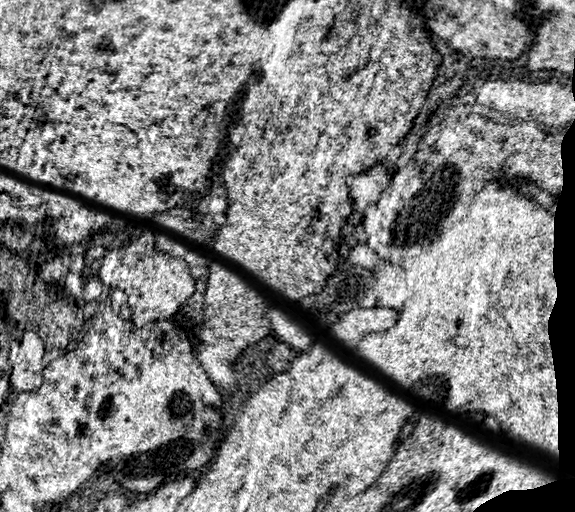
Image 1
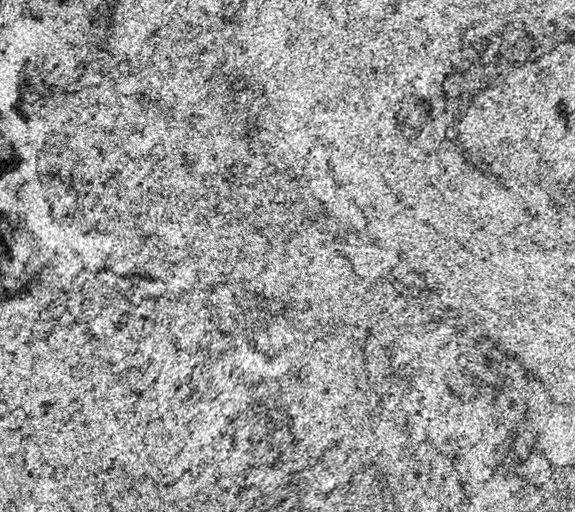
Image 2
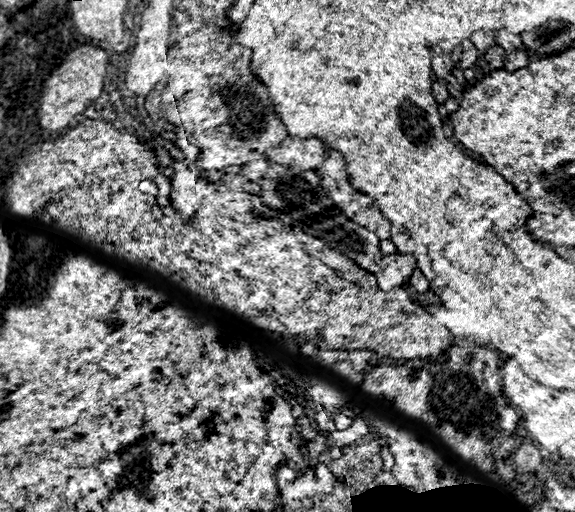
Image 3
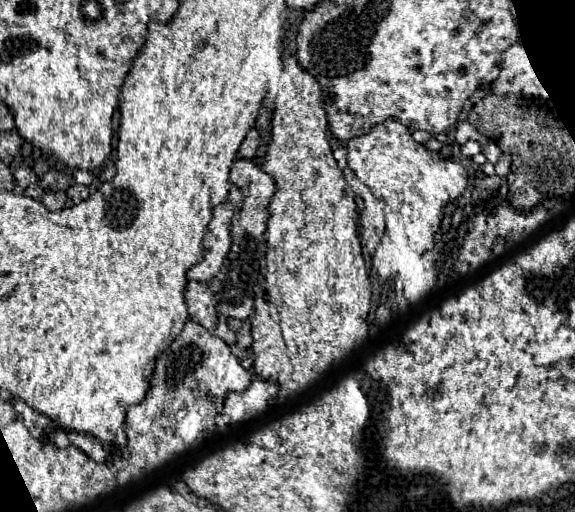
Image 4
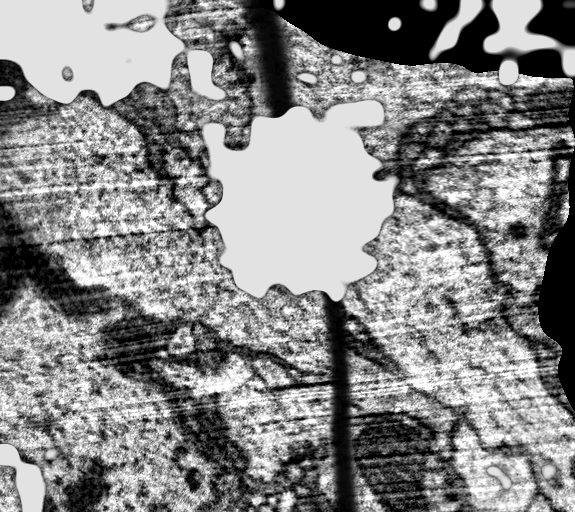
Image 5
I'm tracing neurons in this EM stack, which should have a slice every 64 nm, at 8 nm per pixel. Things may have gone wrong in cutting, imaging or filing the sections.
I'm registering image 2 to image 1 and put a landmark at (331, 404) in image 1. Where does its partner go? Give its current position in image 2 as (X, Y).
(450, 239)

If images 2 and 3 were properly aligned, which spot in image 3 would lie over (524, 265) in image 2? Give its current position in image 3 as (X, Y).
(506, 250)

